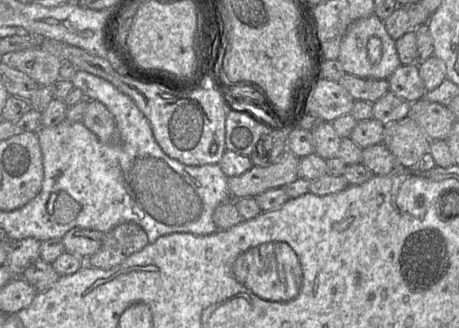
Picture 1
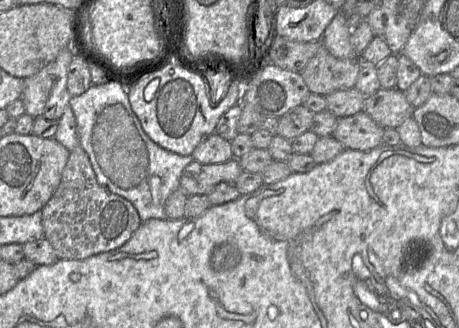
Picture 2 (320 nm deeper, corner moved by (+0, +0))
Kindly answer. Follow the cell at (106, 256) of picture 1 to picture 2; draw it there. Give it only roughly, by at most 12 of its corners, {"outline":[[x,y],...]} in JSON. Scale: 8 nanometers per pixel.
{"outline":[[80,145],[41,214],[58,259],[124,245],[142,223]]}

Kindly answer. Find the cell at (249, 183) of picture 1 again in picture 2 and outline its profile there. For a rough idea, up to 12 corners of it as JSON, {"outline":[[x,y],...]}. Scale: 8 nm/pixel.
{"outline":[[238,159],[189,163],[180,176],[188,196],[207,195],[243,172]]}

